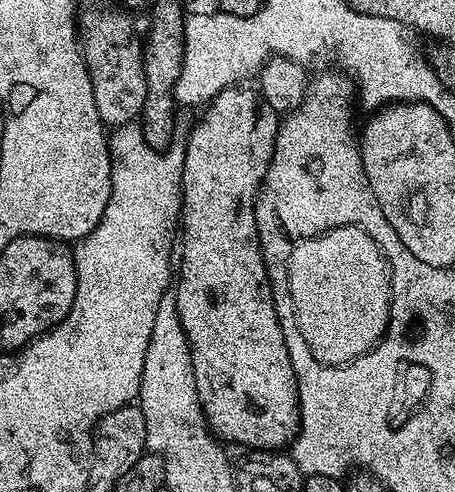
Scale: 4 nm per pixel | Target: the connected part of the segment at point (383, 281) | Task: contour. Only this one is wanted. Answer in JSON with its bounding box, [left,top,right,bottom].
[284,229,391,367]

